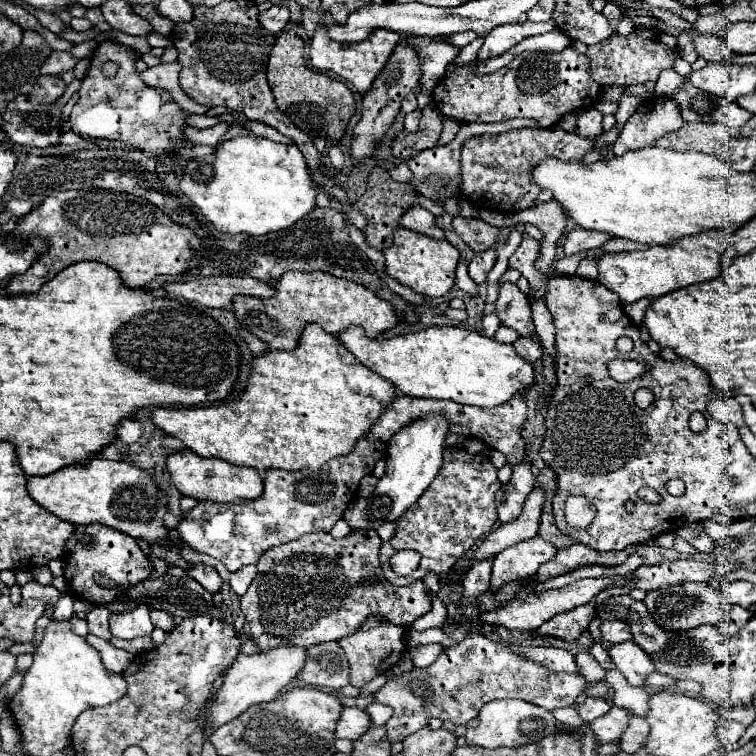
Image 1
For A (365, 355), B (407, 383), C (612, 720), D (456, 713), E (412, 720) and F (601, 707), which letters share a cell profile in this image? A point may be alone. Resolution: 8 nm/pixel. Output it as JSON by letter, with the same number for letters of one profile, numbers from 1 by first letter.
{"A":1,"B":1,"C":2,"D":3,"E":3,"F":4}

